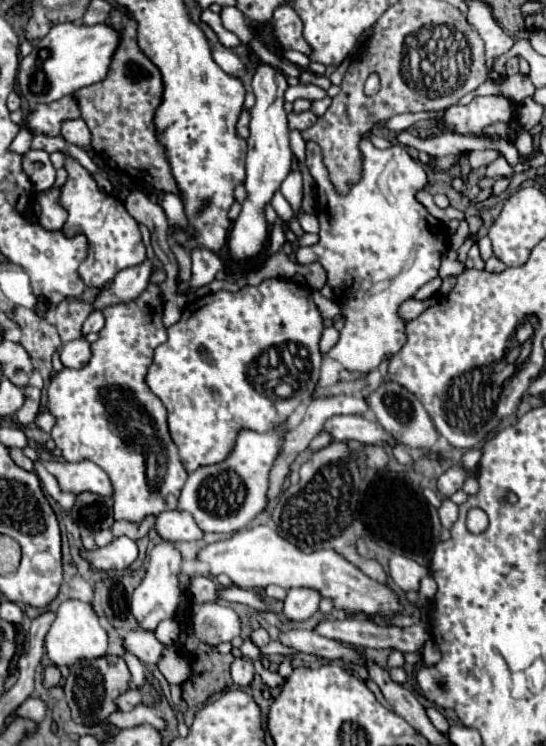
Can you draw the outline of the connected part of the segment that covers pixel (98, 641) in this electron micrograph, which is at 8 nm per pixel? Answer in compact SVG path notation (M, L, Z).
M65 600L57 608L57 618L51 624L47 636L45 636L45 650L53 664L57 666L71 666L81 658L99 658L107 654L107 632L99 624L99 618L91 604L81 600Z

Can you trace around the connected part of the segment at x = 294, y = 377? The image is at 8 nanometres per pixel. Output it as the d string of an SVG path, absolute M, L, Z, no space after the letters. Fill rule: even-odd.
M263 280L259 286L243 286L237 292L211 292L183 308L179 322L167 328L167 342L155 350L147 386L169 412L169 432L187 472L197 470L197 466L223 462L233 450L237 430L275 430L287 422L303 400L311 398L321 368L321 332L323 318L311 292L291 280ZM283 382L293 388L293 394L287 398L277 394L277 386Z

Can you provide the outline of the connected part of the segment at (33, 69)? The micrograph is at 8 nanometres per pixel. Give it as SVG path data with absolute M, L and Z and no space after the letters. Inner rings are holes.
M57 24L51 28L51 32L39 40L29 56L25 56L19 64L19 74L17 74L17 92L19 96L29 104L49 104L55 102L63 96L75 94L83 86L91 86L95 82L101 82L107 78L109 72L109 62L113 60L113 54L121 42L121 34L111 28L109 24ZM49 50L49 58L41 60L39 52Z

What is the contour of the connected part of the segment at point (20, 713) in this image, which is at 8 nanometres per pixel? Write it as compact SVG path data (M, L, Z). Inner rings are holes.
M27 698L15 712L13 712L13 716L15 718L29 718L29 720L33 720L33 722L41 722L43 720L43 716L45 716L45 702L41 702L41 700L35 700L35 698Z

